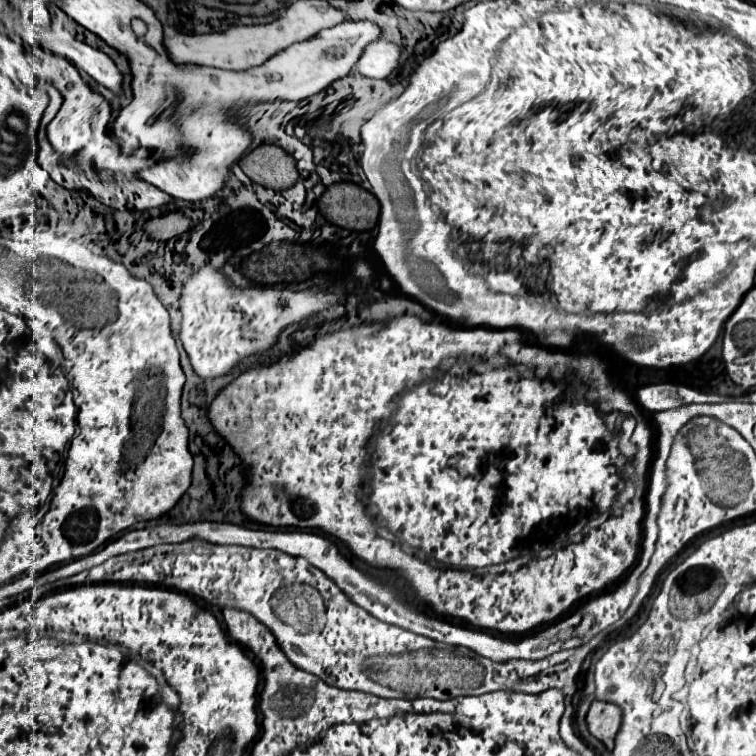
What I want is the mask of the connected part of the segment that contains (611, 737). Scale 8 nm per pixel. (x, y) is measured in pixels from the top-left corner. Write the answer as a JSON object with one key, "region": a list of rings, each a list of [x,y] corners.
{"region":[[[593,701],[589,713],[587,713],[587,725],[591,735],[595,735],[599,741],[605,743],[605,747],[611,751],[615,745],[615,735],[621,727],[621,707],[605,701]]]}

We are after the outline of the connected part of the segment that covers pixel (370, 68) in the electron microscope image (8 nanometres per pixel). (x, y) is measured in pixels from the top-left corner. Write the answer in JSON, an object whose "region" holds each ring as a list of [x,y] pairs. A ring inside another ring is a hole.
{"region":[[[379,39],[363,51],[359,63],[355,65],[355,73],[375,77],[375,79],[385,79],[399,67],[399,57],[401,49],[395,43],[389,43],[385,39]]]}

